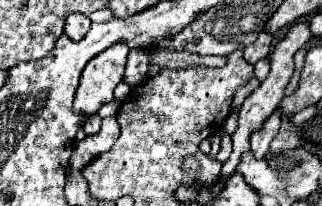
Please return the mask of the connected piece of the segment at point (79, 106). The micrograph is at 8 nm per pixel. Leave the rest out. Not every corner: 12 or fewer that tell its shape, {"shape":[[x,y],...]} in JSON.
{"shape":[[115,43],[85,65],[75,113],[93,115],[113,101],[123,79],[125,43]]}

